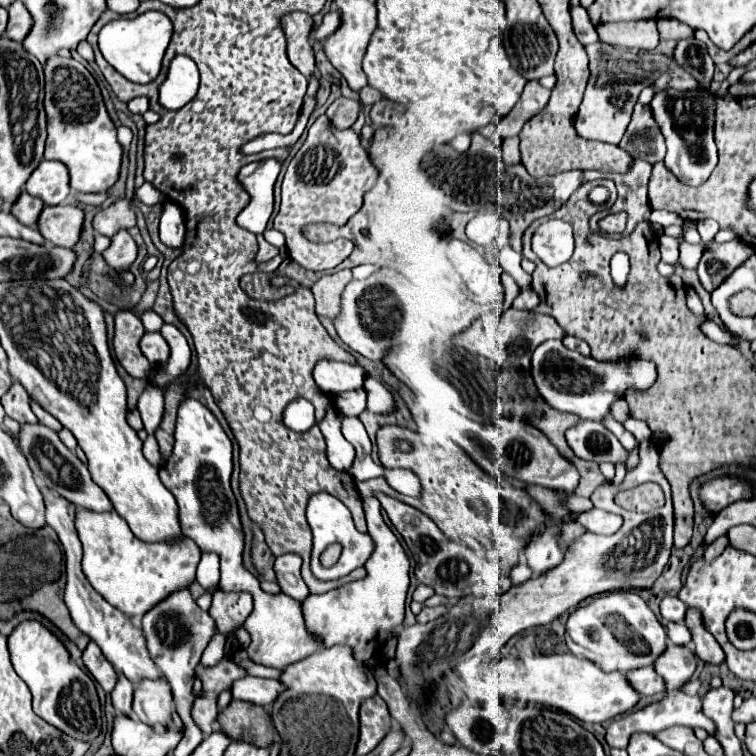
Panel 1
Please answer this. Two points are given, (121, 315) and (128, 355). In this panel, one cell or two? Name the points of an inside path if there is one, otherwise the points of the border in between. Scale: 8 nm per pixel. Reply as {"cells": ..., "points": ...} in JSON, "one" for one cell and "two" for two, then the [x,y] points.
{"cells":"one","points":[[127,345]]}

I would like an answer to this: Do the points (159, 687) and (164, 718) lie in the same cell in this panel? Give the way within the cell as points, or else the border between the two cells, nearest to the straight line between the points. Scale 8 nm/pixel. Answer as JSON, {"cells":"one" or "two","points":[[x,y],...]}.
{"cells":"one","points":[[159,712]]}

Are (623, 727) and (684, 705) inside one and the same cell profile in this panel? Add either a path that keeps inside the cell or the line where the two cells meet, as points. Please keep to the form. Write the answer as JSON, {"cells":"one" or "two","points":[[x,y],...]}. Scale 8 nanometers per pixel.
{"cells":"one","points":[[672,716]]}

